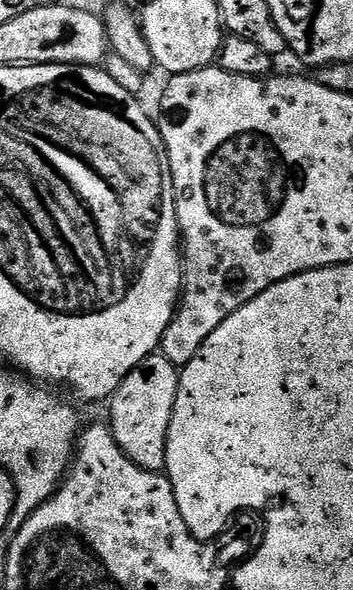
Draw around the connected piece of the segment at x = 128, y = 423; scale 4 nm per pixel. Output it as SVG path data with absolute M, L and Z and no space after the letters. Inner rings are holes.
M163 354L148 356L130 374L126 374L118 390L110 397L112 420L110 427L116 445L140 468L151 472L164 472L166 442L170 430L170 418L174 414L174 402L178 394L180 373L177 365L171 364Z

